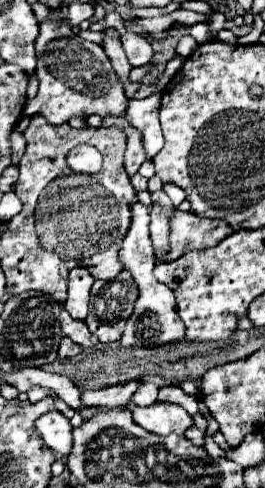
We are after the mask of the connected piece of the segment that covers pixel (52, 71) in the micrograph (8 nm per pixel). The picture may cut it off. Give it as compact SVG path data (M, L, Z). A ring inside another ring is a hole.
M47 17L41 23L39 37L35 39L35 51L35 75L39 79L39 91L31 101L25 103L25 115L41 115L51 125L63 125L71 117L85 119L93 113L101 117L125 113L127 97L123 93L123 85L119 85L119 79L111 69L111 61L101 45L83 41L67 23L57 25L51 17Z

